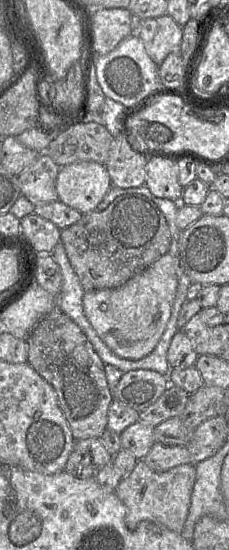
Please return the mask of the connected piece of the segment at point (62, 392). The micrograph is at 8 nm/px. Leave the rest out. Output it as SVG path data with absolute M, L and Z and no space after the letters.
M56 307L39 319L26 342L27 363L54 388L73 438L101 438L107 428L113 392L107 383L105 364L82 329Z

